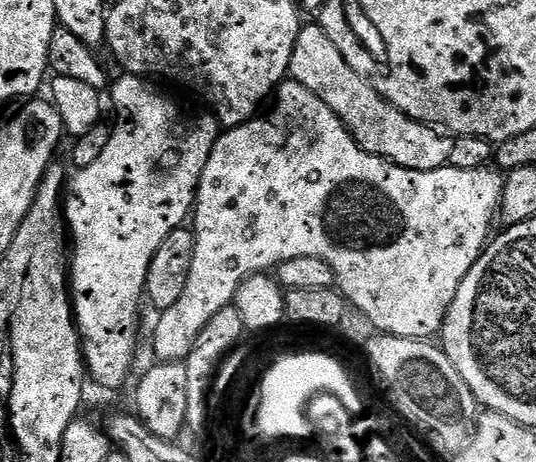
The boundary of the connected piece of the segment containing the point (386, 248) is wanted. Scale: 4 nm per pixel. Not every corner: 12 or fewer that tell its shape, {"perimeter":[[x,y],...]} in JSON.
{"perimeter":[[287,80],[219,133],[159,363],[255,274],[324,260],[433,339],[503,175],[370,154]]}

